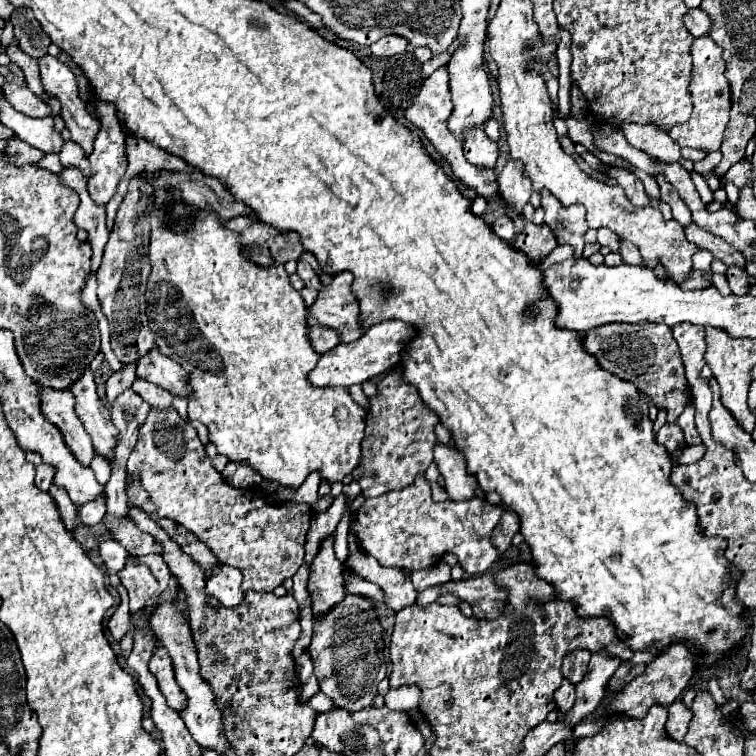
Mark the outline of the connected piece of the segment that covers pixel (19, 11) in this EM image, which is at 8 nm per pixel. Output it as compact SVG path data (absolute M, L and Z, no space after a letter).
M15 8L11 14L11 24L15 28L19 48L25 54L29 54L31 58L41 58L47 54L47 46L51 44L51 40L29 8Z

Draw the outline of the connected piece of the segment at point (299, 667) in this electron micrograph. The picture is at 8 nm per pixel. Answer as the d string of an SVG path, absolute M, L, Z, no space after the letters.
M309 653L295 659L296 673L301 681L305 681L313 675L313 663Z

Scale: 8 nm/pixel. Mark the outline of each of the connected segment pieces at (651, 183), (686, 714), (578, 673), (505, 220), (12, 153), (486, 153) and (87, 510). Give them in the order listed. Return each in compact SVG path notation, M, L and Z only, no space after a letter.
M630 166L629 170L631 170L642 181L645 191L650 197L660 198L660 189L653 177L647 176L647 174L643 174L643 172L639 172L639 170L633 168L633 166Z
M675 700L673 704L669 704L667 710L669 710L669 720L665 724L665 730L673 740L683 742L683 738L689 730L689 722L691 722L693 714L681 700Z
M573 650L571 654L567 654L563 658L563 666L561 666L563 676L569 678L573 684L581 682L581 678L585 676L589 658L591 658L591 652L589 650Z
M499 216L495 222L493 222L493 232L503 238L503 240L513 240L513 220L509 216Z
M13 136L13 138L7 138L7 148L3 150L3 156L7 156L7 160L15 166L21 166L21 164L37 166L39 160L45 158L45 152L29 146L19 136Z
M469 130L469 134L465 134L463 150L465 150L465 158L473 166L481 166L489 170L495 168L497 144L491 138L487 138L483 130Z
M101 494L101 496L97 496L95 500L91 500L91 502L85 502L83 506L79 506L79 516L81 516L81 520L83 520L83 524L87 524L87 526L95 526L95 524L99 524L101 520L103 520L103 516L105 516L105 494Z

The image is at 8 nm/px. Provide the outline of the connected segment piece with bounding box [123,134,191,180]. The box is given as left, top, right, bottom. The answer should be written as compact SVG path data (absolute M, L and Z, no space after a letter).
M127 134L127 158L129 158L129 168L123 178L131 180L135 174L147 170L147 172L157 172L157 170L189 170L191 166L185 164L181 158L153 146L151 142L145 142L143 138L135 138L133 134Z

